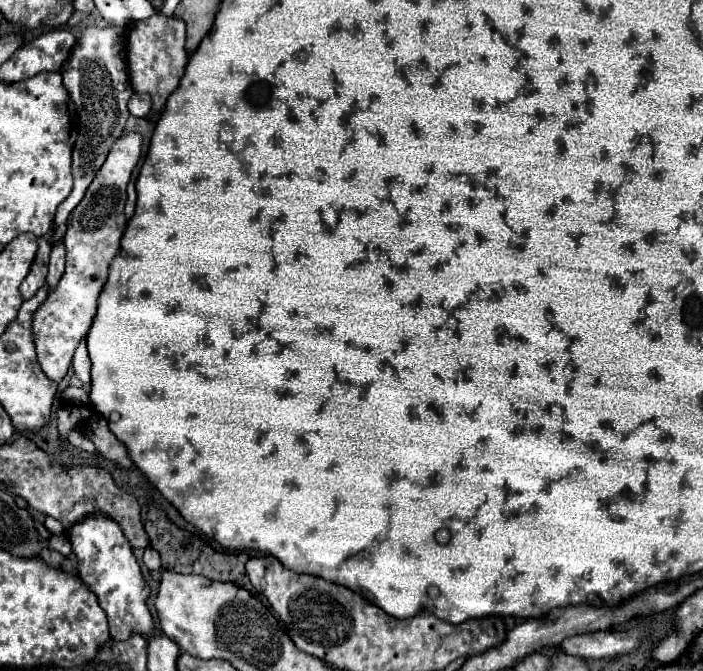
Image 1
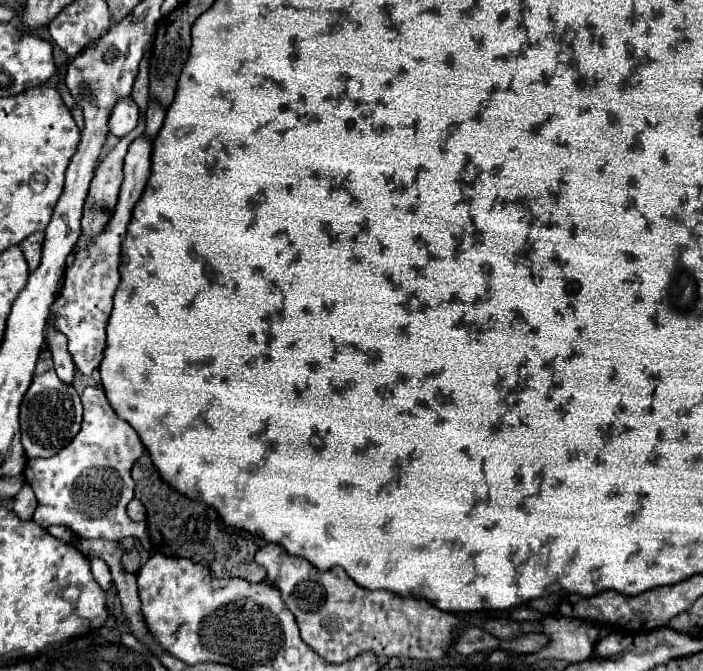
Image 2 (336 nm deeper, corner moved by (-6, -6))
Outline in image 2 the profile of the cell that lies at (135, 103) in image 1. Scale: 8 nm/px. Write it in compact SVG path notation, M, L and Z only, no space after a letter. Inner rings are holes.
M124 97L118 99L114 109L110 111L110 133L114 133L116 137L126 137L138 123L138 105L134 103L132 97Z

